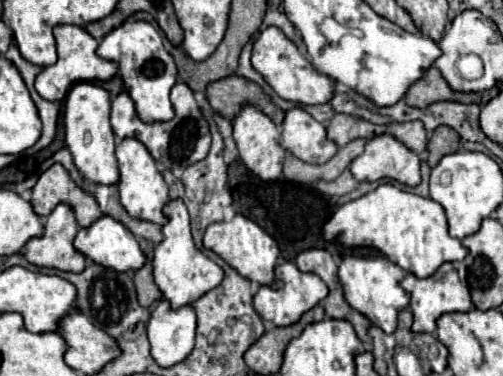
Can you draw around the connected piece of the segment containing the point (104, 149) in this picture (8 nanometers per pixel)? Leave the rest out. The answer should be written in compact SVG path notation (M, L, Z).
M78 83L70 89L64 101L64 129L66 129L66 145L72 151L74 163L78 171L102 185L118 183L118 163L114 155L114 131L110 127L110 95L104 87L94 83Z

